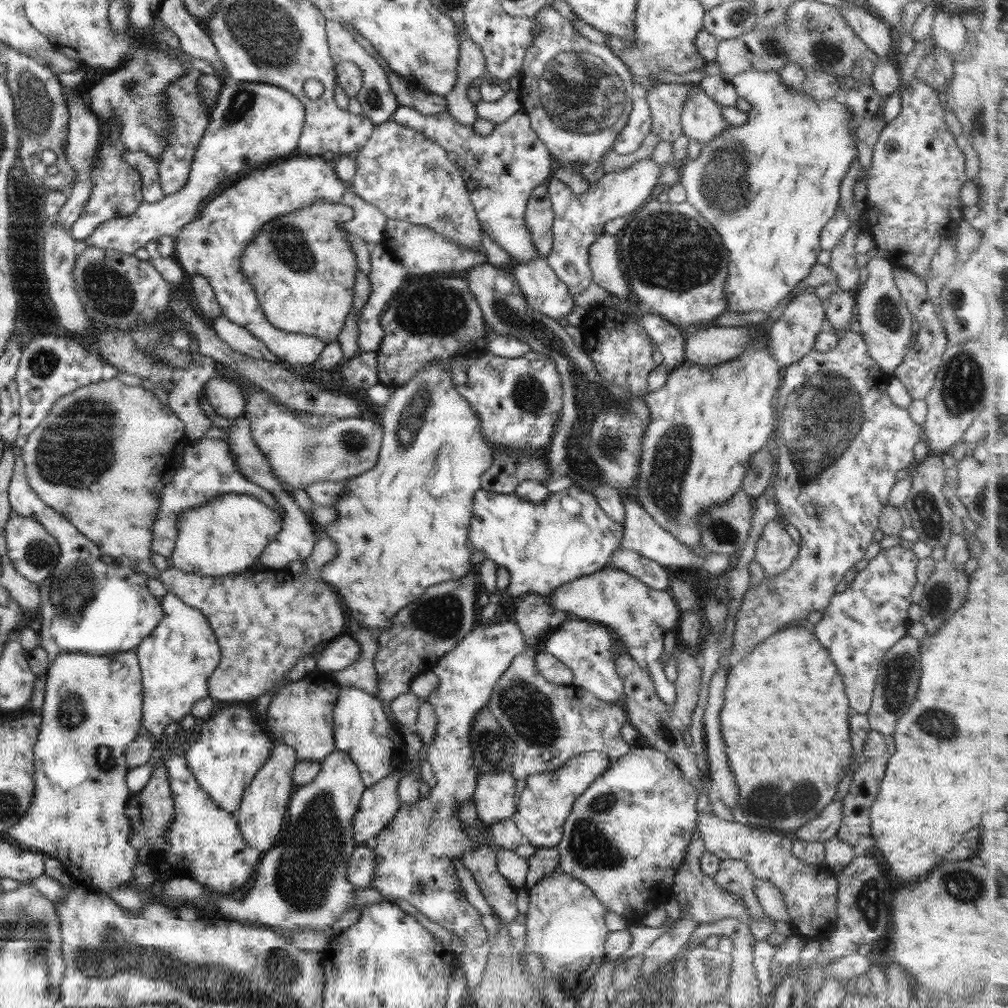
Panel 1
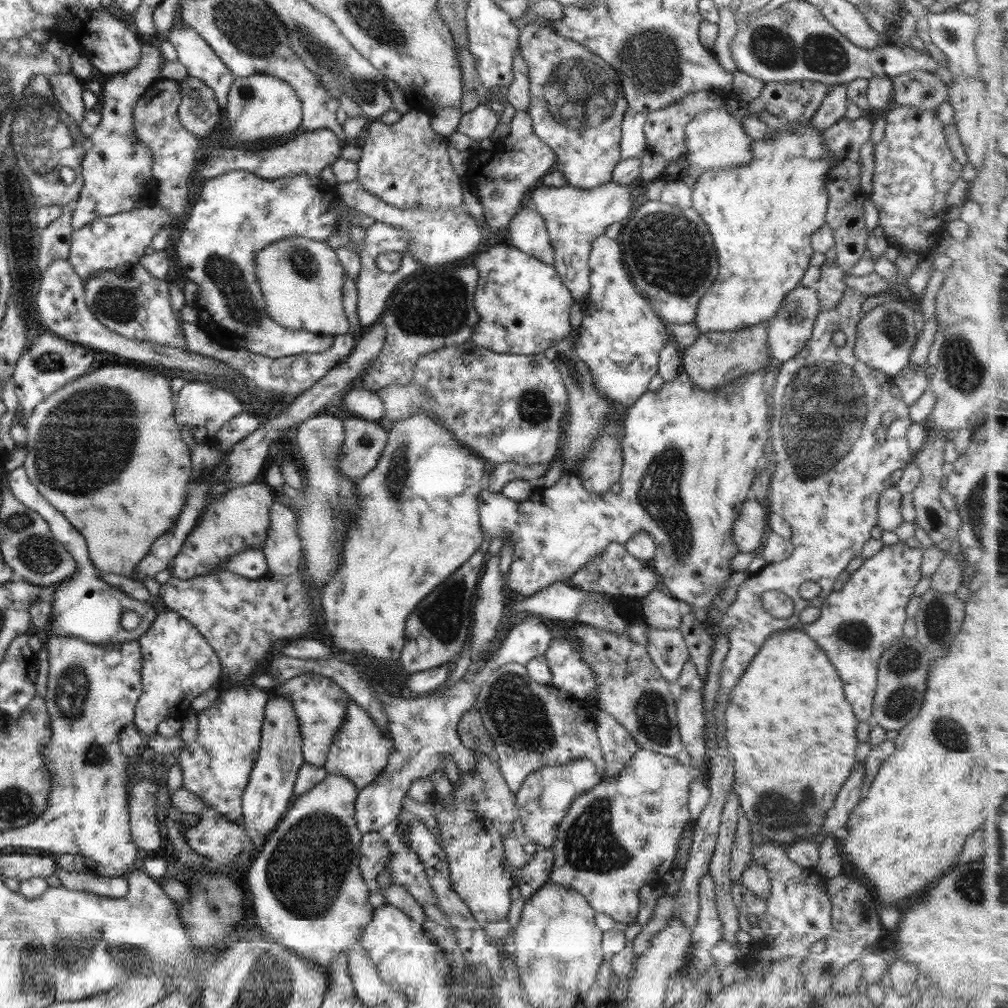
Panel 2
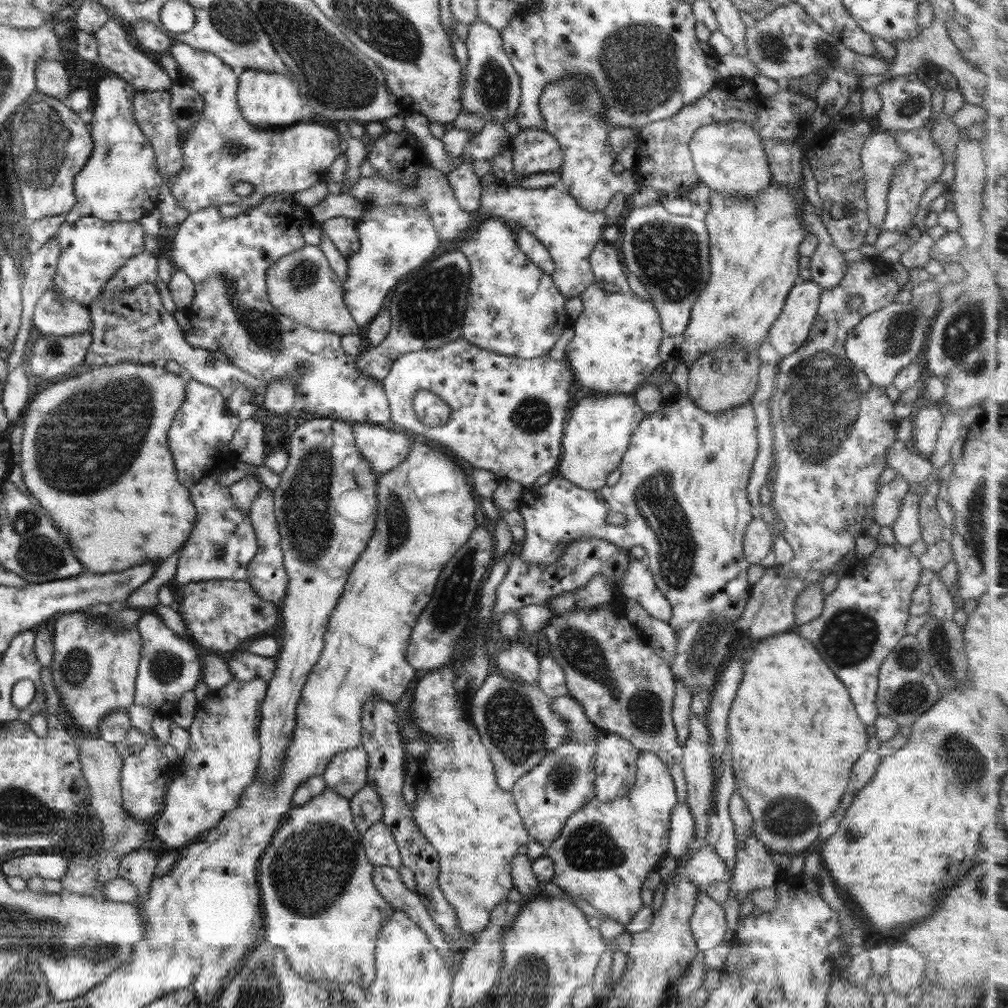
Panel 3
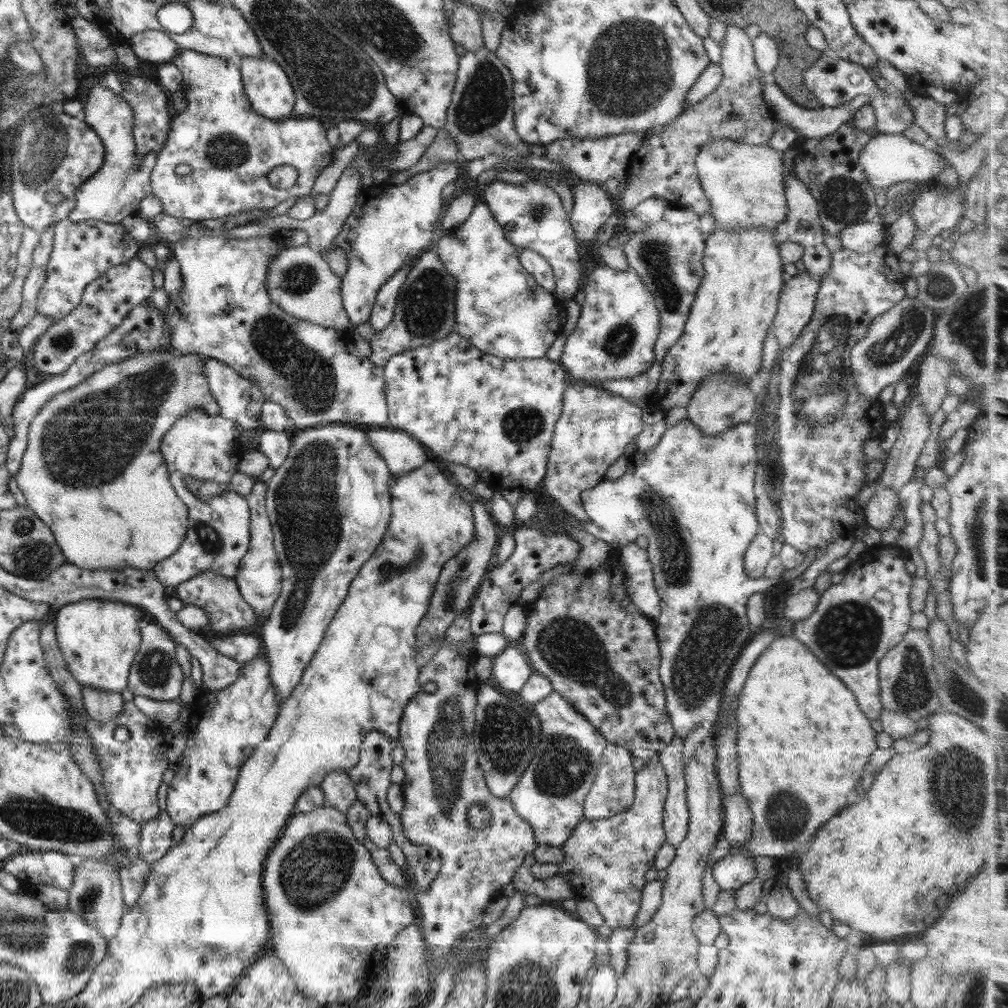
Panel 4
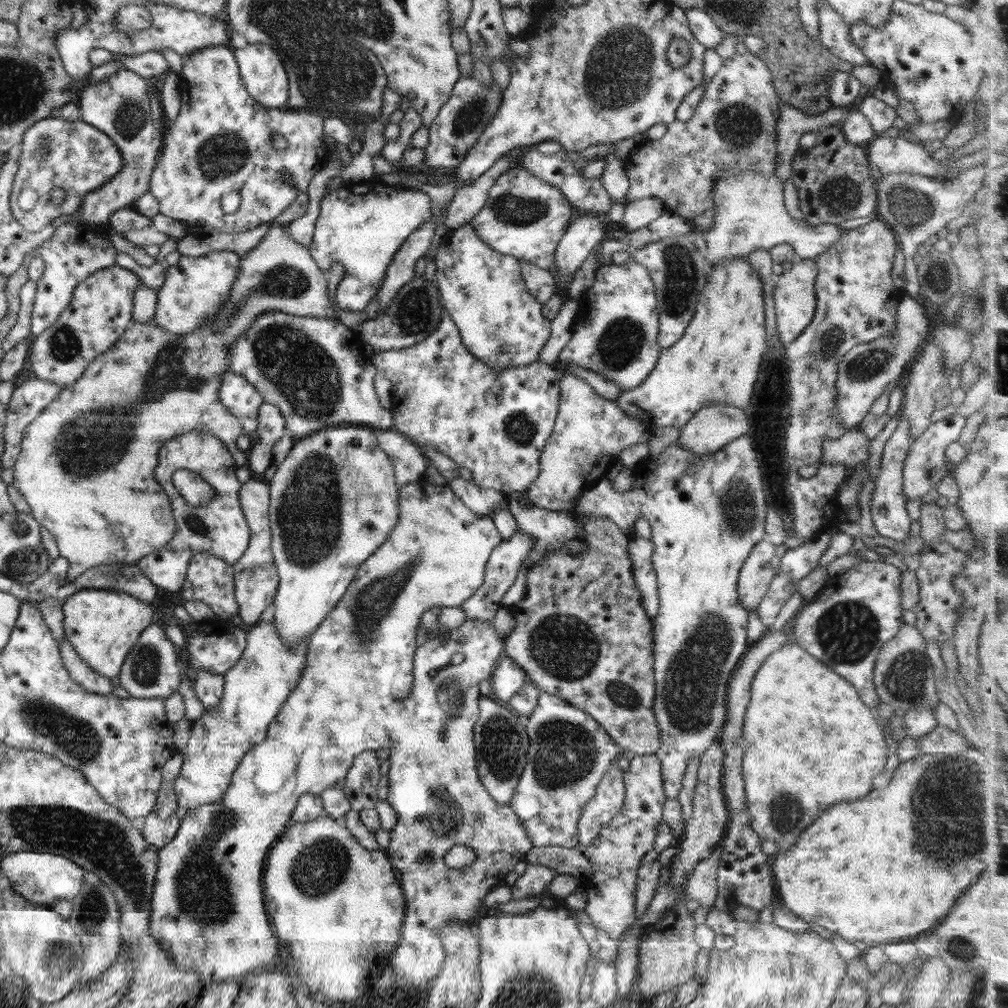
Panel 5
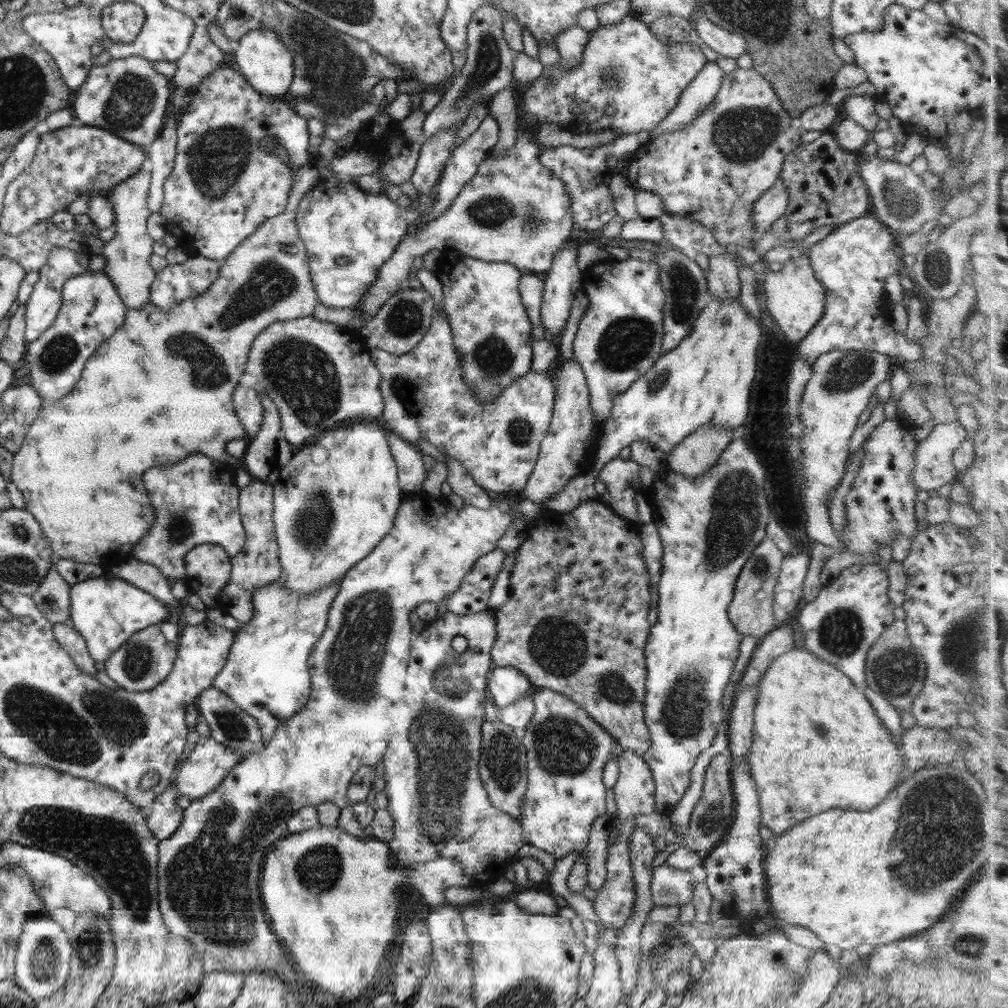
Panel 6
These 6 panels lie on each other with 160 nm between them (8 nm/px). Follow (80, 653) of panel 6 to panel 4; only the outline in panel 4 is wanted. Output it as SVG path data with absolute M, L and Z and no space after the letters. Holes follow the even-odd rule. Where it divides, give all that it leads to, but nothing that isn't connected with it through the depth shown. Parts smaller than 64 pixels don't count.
M81 686L81 697L87 715L98 724L106 724L122 712L124 701L120 693Z

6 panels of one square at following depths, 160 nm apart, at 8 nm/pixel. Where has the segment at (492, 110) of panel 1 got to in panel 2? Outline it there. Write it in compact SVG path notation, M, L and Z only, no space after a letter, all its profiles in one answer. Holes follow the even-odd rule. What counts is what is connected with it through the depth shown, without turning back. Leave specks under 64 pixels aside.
M481 103L474 110L462 113L462 120L456 132L480 142L491 137L501 117L502 113L496 113Z

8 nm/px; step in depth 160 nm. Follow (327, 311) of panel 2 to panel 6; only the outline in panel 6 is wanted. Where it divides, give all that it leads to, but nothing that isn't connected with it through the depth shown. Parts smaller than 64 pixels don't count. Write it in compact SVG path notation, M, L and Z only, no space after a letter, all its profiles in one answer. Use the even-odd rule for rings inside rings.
M312 158L310 164L304 164L300 170L294 172L292 192L289 194L285 209L275 217L267 218L264 222L261 222L254 234L250 234L246 240L240 242L240 245L222 261L219 277L216 277L216 280L203 293L200 293L196 298L184 299L168 310L162 310L150 301L137 309L127 307L122 326L119 326L119 329L110 338L103 340L98 345L93 356L85 362L82 375L74 388L59 400L43 403L38 411L38 416L29 426L25 441L20 445L19 451L13 454L11 480L22 492L26 504L25 509L32 513L32 516L40 524L45 537L50 541L56 559L68 559L84 564L98 564L108 568L132 557L133 546L149 531L149 526L152 526L155 517L155 510L150 506L148 493L142 482L142 472L144 470L176 464L193 452L200 452L212 460L224 461L232 466L242 466L242 459L228 453L226 444L236 438L247 437L245 428L242 426L242 422L240 422L232 404L232 395L239 385L240 376L245 373L251 344L260 332L273 322L313 316L314 308L319 302L316 289L311 281L307 250L298 235L296 222L296 211L300 199L319 180L320 175L315 167L314 158Z

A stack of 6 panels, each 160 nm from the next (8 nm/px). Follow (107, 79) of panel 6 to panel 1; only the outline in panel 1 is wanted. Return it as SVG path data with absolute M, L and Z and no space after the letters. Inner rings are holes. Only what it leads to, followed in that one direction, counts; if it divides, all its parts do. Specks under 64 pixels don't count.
M102 142L95 154L96 164L92 169L89 180L92 183L91 197L88 199L82 214L70 229L76 242L86 240L94 229L107 220L124 218L132 214L143 201L141 193L141 176L129 166L121 148L111 142Z

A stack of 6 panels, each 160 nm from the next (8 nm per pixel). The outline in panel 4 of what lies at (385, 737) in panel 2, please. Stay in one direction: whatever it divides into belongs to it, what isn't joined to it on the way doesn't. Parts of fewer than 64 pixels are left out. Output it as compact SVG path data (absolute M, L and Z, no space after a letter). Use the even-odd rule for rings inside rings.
M348 770L329 772L319 787L325 796L324 807L329 806L345 812L357 800L357 792Z

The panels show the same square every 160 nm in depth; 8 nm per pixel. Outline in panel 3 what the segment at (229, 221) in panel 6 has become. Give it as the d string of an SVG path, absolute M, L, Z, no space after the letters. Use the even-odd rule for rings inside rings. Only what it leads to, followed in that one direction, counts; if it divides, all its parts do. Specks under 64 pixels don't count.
M175 42L169 48L170 54L177 60L181 81L190 85L204 99L204 112L193 129L182 133L182 154L184 168L169 181L169 189L180 208L188 212L196 212L208 208L211 204L238 204L241 207L256 206L269 194L282 192L298 192L308 190L315 182L325 180L326 171L336 161L340 152L342 137L335 130L324 128L310 119L277 131L264 131L254 128L242 118L236 106L239 73L222 62L215 54L197 50L183 42ZM235 182L250 182L252 194L241 197L235 193Z

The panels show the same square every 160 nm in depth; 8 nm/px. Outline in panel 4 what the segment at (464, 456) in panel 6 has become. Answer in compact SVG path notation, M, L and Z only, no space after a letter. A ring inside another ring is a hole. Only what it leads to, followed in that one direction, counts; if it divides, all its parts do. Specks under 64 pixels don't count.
M452 331L448 336L431 342L428 346L419 346L408 349L400 354L393 354L383 366L386 385L386 400L388 409L387 428L403 431L416 439L425 449L428 448L434 456L440 456L450 463L467 466L474 469L479 478L494 489L529 489L533 490L542 484L546 474L548 455L550 454L552 437L555 431L556 421L560 418L563 407L563 394L568 388L567 381L570 378L568 372L559 361L550 360L545 356L534 359L503 359L492 354L486 354L472 346L467 338Z

